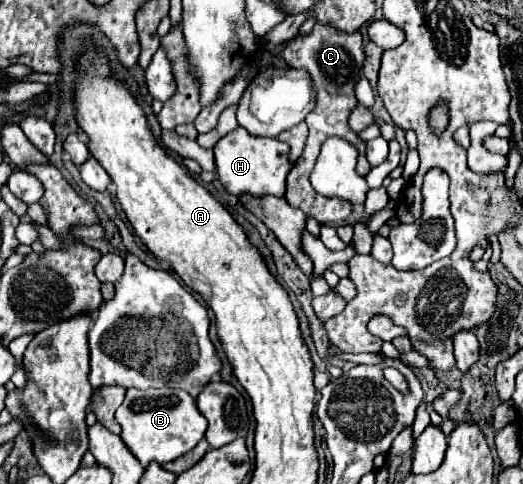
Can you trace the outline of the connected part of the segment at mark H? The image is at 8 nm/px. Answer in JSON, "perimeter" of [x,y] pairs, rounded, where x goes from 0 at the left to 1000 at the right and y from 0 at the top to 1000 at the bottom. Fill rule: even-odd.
{"perimeter":[[[453,262],[449,271],[442,271],[426,287],[419,287],[415,300],[407,304],[407,312],[411,312],[415,370],[434,390],[434,399],[442,399],[449,407],[461,407],[461,403],[541,407],[545,403],[549,362],[564,341],[553,329],[549,295],[537,295],[530,283],[491,287],[488,279],[476,279],[476,271],[468,271],[465,262]]]}

